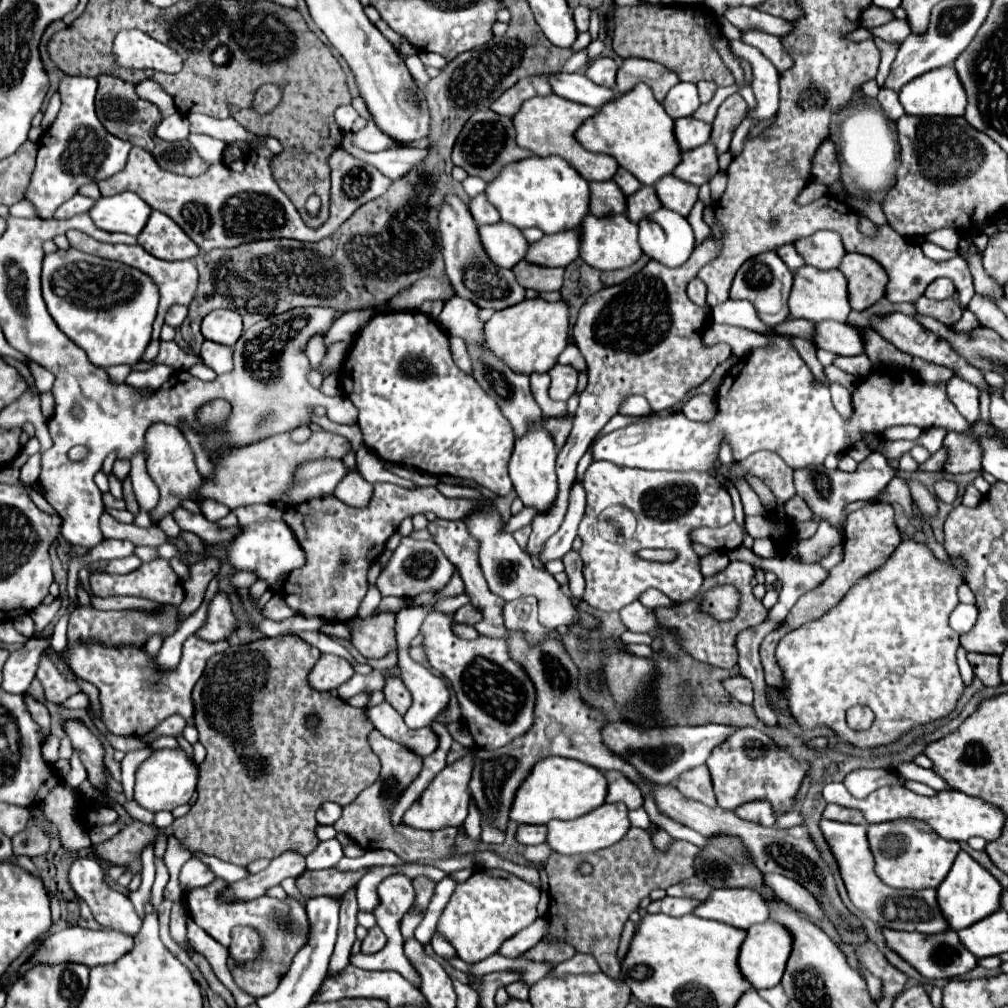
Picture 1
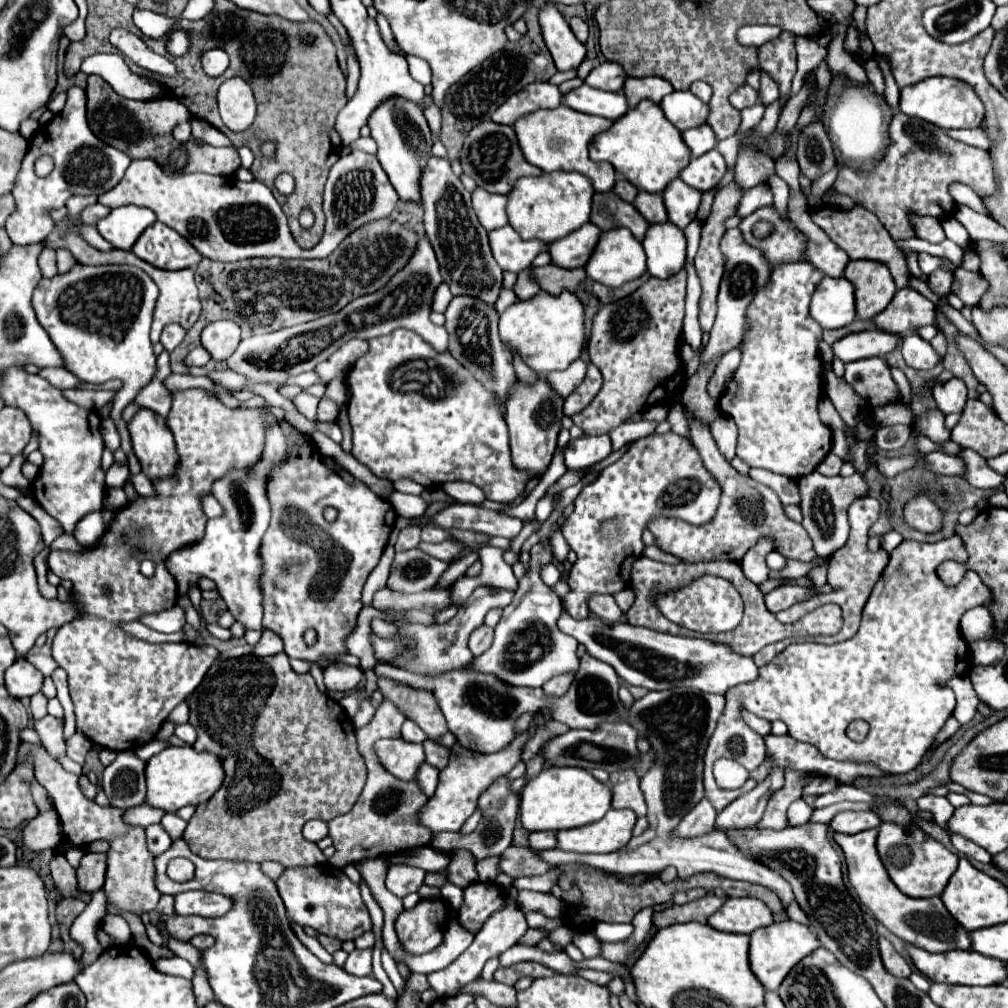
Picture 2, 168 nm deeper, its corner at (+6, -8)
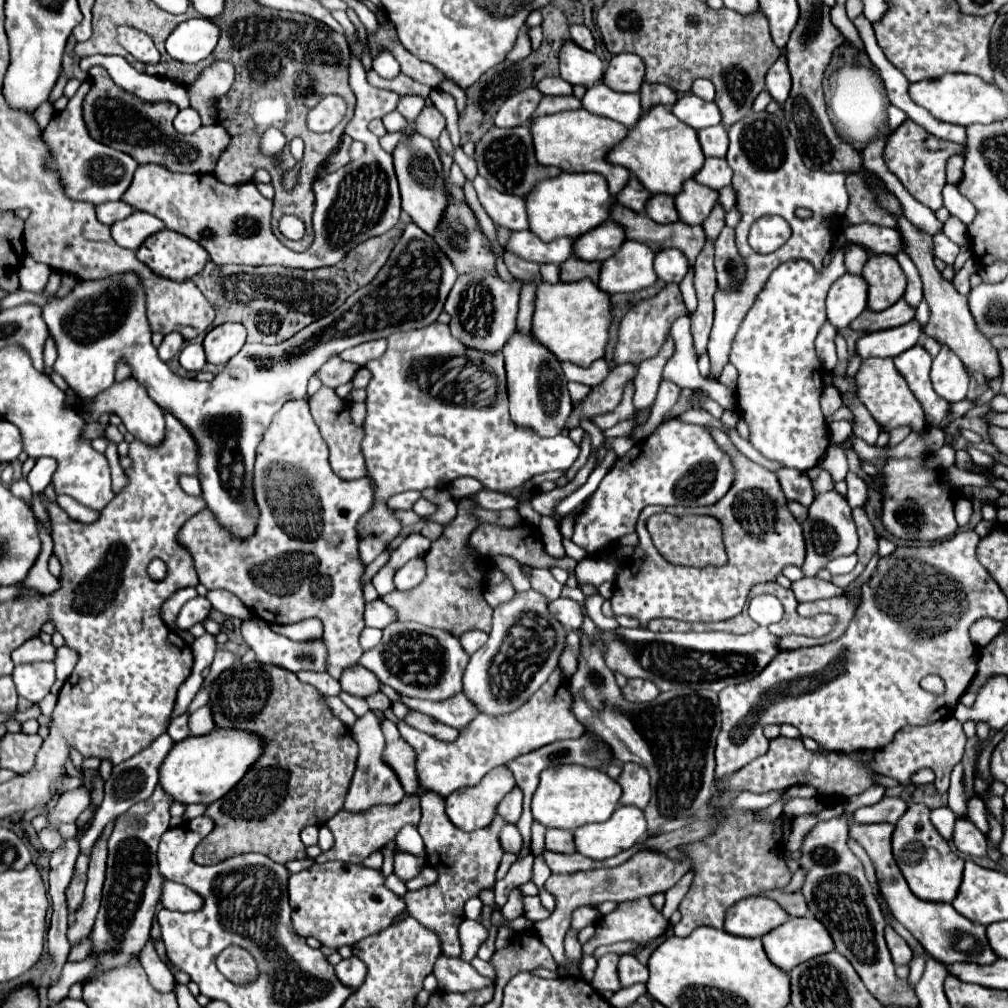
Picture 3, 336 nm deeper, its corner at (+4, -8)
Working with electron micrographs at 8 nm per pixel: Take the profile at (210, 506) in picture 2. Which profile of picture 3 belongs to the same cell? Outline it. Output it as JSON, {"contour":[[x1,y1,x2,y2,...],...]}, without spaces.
{"contour":[[180,477,180,485,188,495,194,495,194,497,202,495,202,487,196,477]]}

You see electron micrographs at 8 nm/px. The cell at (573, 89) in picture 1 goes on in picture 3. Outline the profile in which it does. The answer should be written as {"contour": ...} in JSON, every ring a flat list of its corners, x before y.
{"contour":[[596,83,590,87,582,99,582,107,594,115,602,115,614,119,628,129,638,121,642,107,638,93,618,93,606,87,604,83]]}

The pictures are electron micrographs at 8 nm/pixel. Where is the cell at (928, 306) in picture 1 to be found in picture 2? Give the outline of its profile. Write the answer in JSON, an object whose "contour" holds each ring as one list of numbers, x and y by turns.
{"contour":[[900,289,890,305,876,315,872,321,876,327,898,327,898,329,884,329,890,333,908,335,910,331,916,331,922,325,934,325,936,307,930,299,920,295,914,289]]}

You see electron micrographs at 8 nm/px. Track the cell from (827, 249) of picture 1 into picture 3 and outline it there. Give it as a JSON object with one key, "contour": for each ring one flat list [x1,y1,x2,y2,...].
{"contour":[[850,245,844,251,844,267,846,267,848,273,856,273,858,275,862,271,866,259,868,259,868,255,866,255,864,247,860,247,860,245]]}

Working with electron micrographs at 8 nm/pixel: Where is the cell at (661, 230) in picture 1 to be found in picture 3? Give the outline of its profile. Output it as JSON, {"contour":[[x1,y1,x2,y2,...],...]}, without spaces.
{"contour":[[674,247,662,249,654,257,654,271,666,283,680,283,688,271,688,259]]}

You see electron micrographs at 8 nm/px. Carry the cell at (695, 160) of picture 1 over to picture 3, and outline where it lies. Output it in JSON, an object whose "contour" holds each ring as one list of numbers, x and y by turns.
{"contour":[[708,157,702,165,702,169,694,175,694,181,718,191,720,187,728,185,732,181,732,171,726,163,726,159,714,159,714,157]]}

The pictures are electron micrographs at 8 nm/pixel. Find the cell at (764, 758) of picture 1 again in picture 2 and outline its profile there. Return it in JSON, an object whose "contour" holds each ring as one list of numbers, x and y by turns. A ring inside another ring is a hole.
{"contour":[[954,535,950,539,936,541,936,543,902,541,890,553,890,561,884,567,880,579,876,581,876,585,864,605,860,629,852,639,848,639,844,643,830,645,830,647,818,645,818,643,788,645,770,663,760,667,756,681,730,687,724,693,726,707,724,707,724,713,718,721,714,735,710,737,710,743,708,743,708,749,704,755,706,799,716,807,716,811,722,811,736,797,740,797,742,793,748,793,756,785,756,781,750,777,738,789,722,789,716,785,716,781,712,777,714,761,720,757,728,757,728,759,734,759,740,765,744,765,748,771,754,771,764,761,764,739,744,723,742,709,748,709,750,713,764,717,768,721,776,721,776,719,784,721,794,739,812,743,814,747,818,747,818,751,822,755,830,757,830,759,874,763,888,773,908,773,920,763,924,751,930,747,936,733,944,725,944,719,948,719,948,715,952,715,954,707,956,707,954,691,950,687,938,687,938,683,948,681,956,675,960,675,960,677,968,675,968,671,974,665,970,647,966,645,966,641,960,633,960,619,962,619,964,611,978,607,978,605,988,607,992,603,992,593,982,583,982,579,978,577,976,571,966,571,964,579,954,587,944,585,944,581,936,575,936,567,948,559,958,561,958,563,966,563,966,559,968,559,968,553,964,549,964,541,958,535],[852,719,864,719,870,723,870,731,862,743,854,743,846,735,846,729]]}

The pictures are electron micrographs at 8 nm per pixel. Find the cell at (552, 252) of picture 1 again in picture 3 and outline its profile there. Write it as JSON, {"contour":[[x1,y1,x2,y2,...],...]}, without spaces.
{"contour":[[606,221,602,227,594,227,594,231,574,239,574,257,584,261,604,261,618,251,622,241,622,227,614,221]]}

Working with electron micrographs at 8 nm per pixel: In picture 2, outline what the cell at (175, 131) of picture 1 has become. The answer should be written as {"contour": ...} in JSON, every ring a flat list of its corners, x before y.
{"contour":[[184,121,184,123,178,123,174,129,172,129,172,135,178,139,178,141,188,141,192,137,192,127,190,127,190,121]]}

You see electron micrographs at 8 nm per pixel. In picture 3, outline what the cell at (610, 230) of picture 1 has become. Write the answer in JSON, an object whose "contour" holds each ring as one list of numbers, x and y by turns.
{"contour":[[624,241,622,247,606,261,602,261,602,269,600,269,600,281,598,287,606,293,634,293,640,291,648,285,652,285,656,281,656,273,652,269,652,261,654,261,654,251,650,247,646,247,644,243,638,241]]}

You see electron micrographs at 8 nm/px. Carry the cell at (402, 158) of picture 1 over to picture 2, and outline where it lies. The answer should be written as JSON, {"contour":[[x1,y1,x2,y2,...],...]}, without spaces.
{"contour":[[432,157,428,161,428,167,424,169,422,175,422,195,424,195,424,227,426,227,426,237,430,239,438,263,440,263,440,271,444,275,444,281,450,285,452,295,476,295,478,299,486,301,486,303,496,303,498,293,502,289,502,269,496,263,496,259,492,257,490,251,490,243,488,243,488,231,480,225,472,203,470,203,470,193,464,189,462,181,452,173,450,161,448,159,440,159,440,157]]}

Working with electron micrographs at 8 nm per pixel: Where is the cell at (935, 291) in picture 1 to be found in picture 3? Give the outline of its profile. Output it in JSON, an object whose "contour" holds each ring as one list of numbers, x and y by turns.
{"contour":[[944,233,934,235,934,255,938,259,942,259,946,267,950,267,954,263,958,253,960,253,960,247,956,243,952,243]]}

